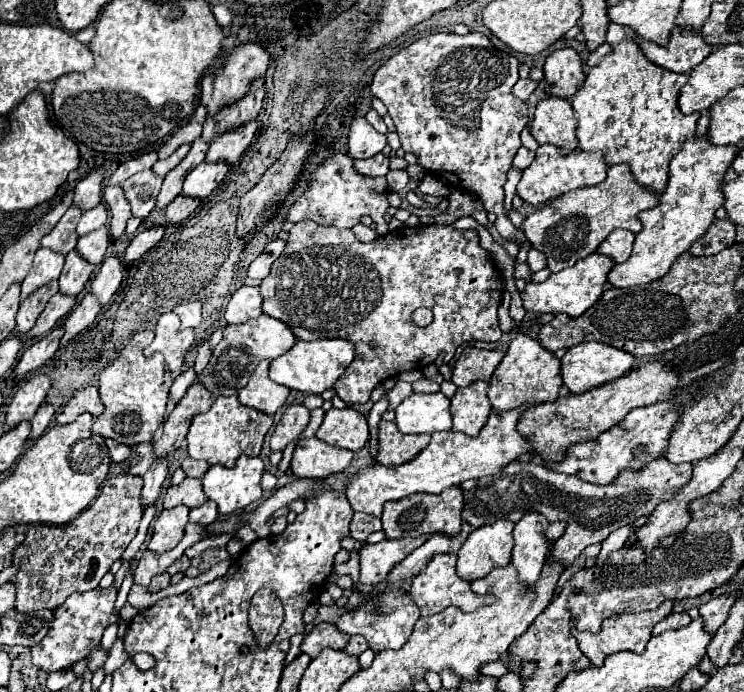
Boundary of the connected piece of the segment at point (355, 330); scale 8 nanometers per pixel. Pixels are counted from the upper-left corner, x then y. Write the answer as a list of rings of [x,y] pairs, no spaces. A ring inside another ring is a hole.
[[[310,220],[298,222],[294,224],[294,228],[288,232],[288,240],[286,240],[286,248],[282,252],[282,256],[272,264],[272,270],[268,274],[268,278],[262,280],[260,284],[260,294],[264,298],[264,314],[274,316],[282,322],[286,322],[290,326],[290,330],[300,338],[300,340],[318,340],[318,338],[346,338],[356,346],[356,356],[354,362],[348,366],[348,370],[338,378],[338,384],[334,384],[338,396],[346,402],[346,404],[364,404],[368,402],[372,390],[382,384],[388,378],[396,378],[400,372],[406,370],[418,370],[424,366],[434,364],[438,358],[444,360],[444,364],[448,364],[456,352],[456,348],[462,342],[468,340],[484,340],[484,342],[496,342],[502,336],[500,324],[498,324],[498,316],[496,310],[501,303],[503,292],[498,292],[498,279],[502,279],[500,272],[495,267],[494,262],[488,258],[488,252],[480,246],[480,238],[474,230],[456,230],[452,226],[442,226],[442,224],[430,224],[426,226],[402,226],[398,230],[388,232],[386,236],[378,236],[372,242],[358,242],[352,230],[342,230],[342,228],[334,228],[334,226],[318,226]],[[420,306],[426,306],[432,310],[434,314],[434,322],[426,328],[420,328],[412,322],[412,312]]]

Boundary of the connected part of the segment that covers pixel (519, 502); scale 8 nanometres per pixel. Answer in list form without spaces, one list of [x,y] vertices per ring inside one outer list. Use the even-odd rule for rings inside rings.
[[[660,458],[646,464],[640,472],[622,472],[610,486],[594,486],[576,476],[552,472],[542,464],[514,462],[496,476],[484,476],[472,490],[464,492],[466,506],[462,518],[472,528],[494,524],[496,520],[518,522],[528,510],[546,516],[550,522],[566,520],[566,530],[550,548],[548,558],[570,568],[586,546],[602,542],[610,532],[632,524],[640,516],[650,516],[662,500],[670,500],[670,496],[678,494],[678,488],[686,486],[690,476],[692,464],[672,464]]]

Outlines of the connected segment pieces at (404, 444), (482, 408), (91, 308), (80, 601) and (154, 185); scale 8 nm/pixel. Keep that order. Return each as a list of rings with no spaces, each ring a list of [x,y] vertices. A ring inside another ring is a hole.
[[[380,422],[380,450],[376,460],[382,466],[396,468],[408,460],[412,460],[426,444],[430,442],[430,434],[402,434],[396,422]]]
[[[474,382],[466,388],[458,388],[452,396],[450,412],[454,418],[454,430],[464,432],[468,436],[478,436],[482,426],[486,424],[492,408],[490,400],[486,396],[488,384],[486,382]]]
[[[84,294],[84,298],[74,306],[74,310],[64,320],[64,336],[60,340],[60,348],[64,348],[74,336],[78,336],[84,328],[88,328],[94,318],[100,314],[100,304],[92,294]]]
[[[114,586],[70,596],[62,606],[54,610],[54,622],[50,624],[46,638],[42,638],[40,644],[32,646],[32,664],[38,666],[40,670],[54,672],[72,668],[76,662],[84,660],[90,654],[90,650],[94,650],[100,644],[104,628],[118,620],[118,612],[114,612],[114,602],[116,602]]]
[[[152,170],[138,172],[128,180],[124,180],[122,190],[132,206],[132,216],[146,218],[152,212],[160,186],[162,186],[162,178],[156,176]]]

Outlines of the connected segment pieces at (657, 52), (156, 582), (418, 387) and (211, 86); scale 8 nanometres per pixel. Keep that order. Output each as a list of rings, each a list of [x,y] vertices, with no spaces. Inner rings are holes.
[[[678,26],[670,34],[668,46],[658,46],[654,42],[642,42],[642,52],[654,64],[674,70],[674,72],[690,72],[698,62],[702,62],[714,46],[704,44],[700,32],[694,30],[680,30]]]
[[[162,572],[162,574],[158,574],[158,576],[154,576],[154,578],[150,580],[148,590],[150,590],[150,592],[160,592],[160,590],[164,590],[168,584],[170,584],[170,574],[168,574],[168,572]]]
[[[422,378],[422,380],[414,382],[412,386],[414,386],[414,392],[422,392],[422,394],[428,394],[428,392],[438,392],[438,390],[440,390],[440,386],[438,386],[436,382],[428,380],[428,378]]]
[[[248,42],[248,44],[234,48],[234,52],[226,58],[226,62],[222,66],[218,66],[212,74],[206,74],[200,82],[200,86],[202,86],[200,102],[206,106],[208,116],[216,116],[224,106],[230,106],[230,104],[234,104],[234,100],[240,100],[250,90],[250,84],[266,74],[268,62],[270,62],[270,54],[264,48],[260,48],[258,44]]]

